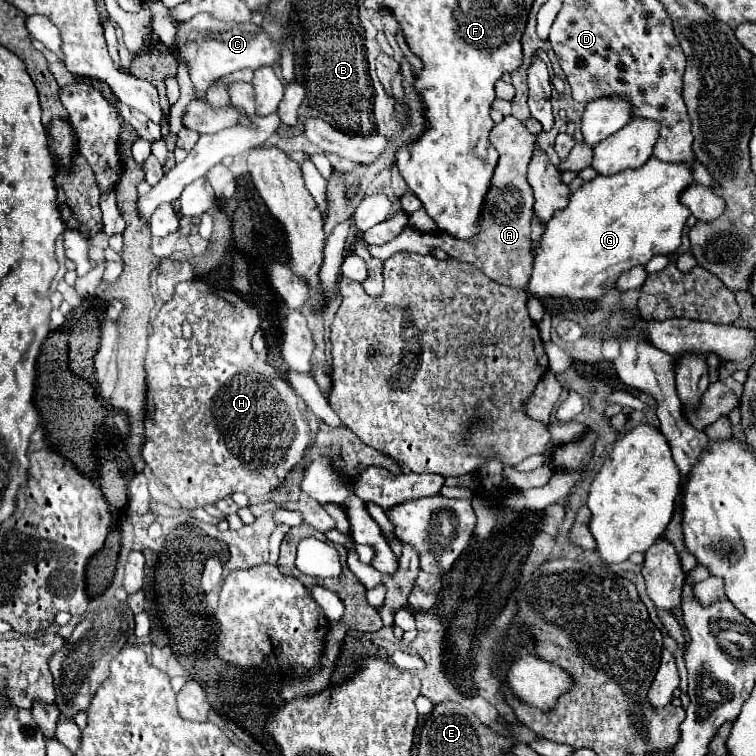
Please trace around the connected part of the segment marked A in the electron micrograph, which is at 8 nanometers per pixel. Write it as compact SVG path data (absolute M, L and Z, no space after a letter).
M506 116L500 124L496 124L490 130L490 144L498 150L500 162L492 178L490 192L486 196L486 204L482 208L482 220L480 220L480 234L470 240L454 240L452 236L440 232L436 236L424 234L418 230L412 230L410 226L396 236L390 244L382 246L368 246L373 257L381 260L390 258L396 252L418 252L418 254L428 254L430 248L440 248L448 256L468 262L482 270L488 278L494 278L500 286L514 286L518 290L526 288L526 282L530 282L530 274L534 268L534 254L532 254L532 242L530 242L530 220L534 216L534 198L532 198L532 188L526 180L526 168L532 158L532 148L534 148L536 136L526 130L524 124L520 124L516 118Z

